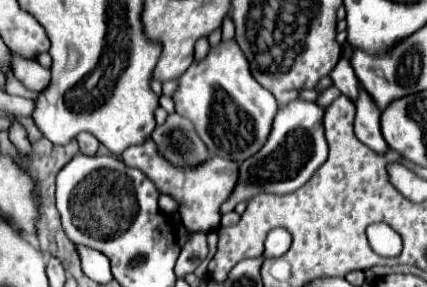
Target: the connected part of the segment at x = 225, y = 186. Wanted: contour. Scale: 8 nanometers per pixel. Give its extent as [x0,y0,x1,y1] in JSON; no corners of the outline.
[121,138,239,232]

